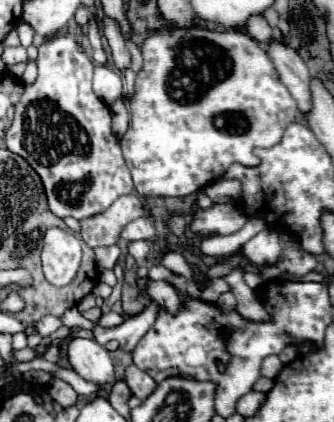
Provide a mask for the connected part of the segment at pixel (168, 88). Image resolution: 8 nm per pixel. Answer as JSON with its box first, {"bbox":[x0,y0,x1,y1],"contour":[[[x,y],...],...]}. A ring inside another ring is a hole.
{"bbox":[121,28,299,198],"contour":[[[161,28],[149,34],[149,38],[143,44],[143,70],[137,74],[135,80],[135,94],[131,98],[131,102],[127,102],[127,110],[129,110],[129,128],[121,138],[121,148],[125,154],[125,162],[131,170],[133,176],[133,184],[135,190],[139,192],[139,196],[143,198],[155,198],[155,196],[187,196],[191,192],[201,190],[203,186],[223,178],[225,170],[231,164],[243,164],[243,166],[259,166],[259,158],[253,154],[255,148],[271,148],[275,144],[279,144],[279,140],[283,138],[285,128],[297,118],[299,108],[293,100],[293,96],[287,92],[287,88],[281,84],[279,74],[275,72],[275,66],[271,64],[271,58],[267,56],[265,48],[255,42],[249,34],[245,34],[243,30],[227,30],[227,32],[213,32],[213,30],[203,30],[203,28],[193,28],[193,30],[169,30],[169,28]]]}

